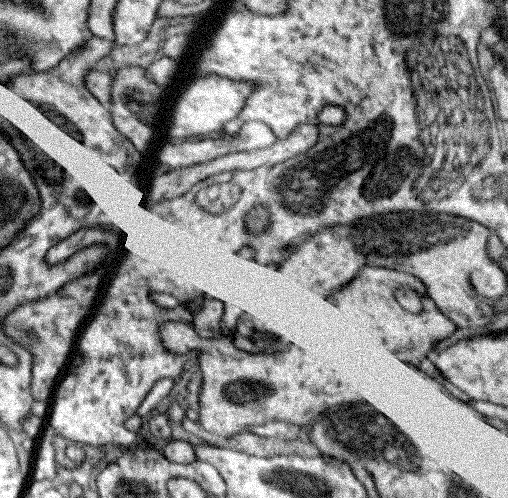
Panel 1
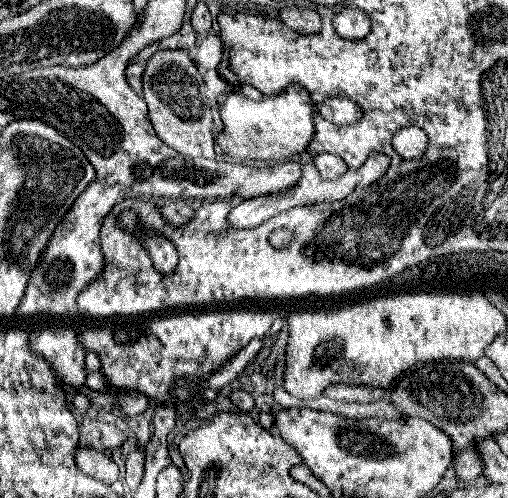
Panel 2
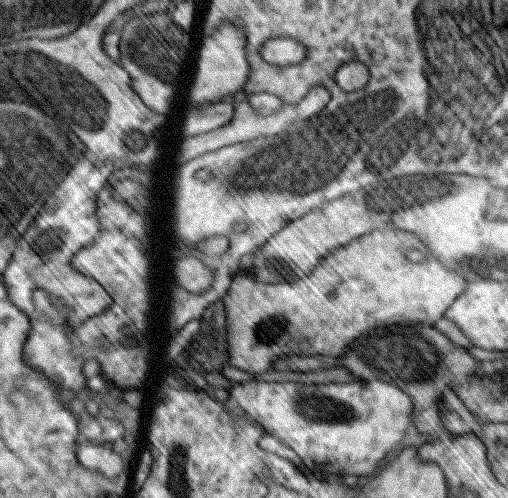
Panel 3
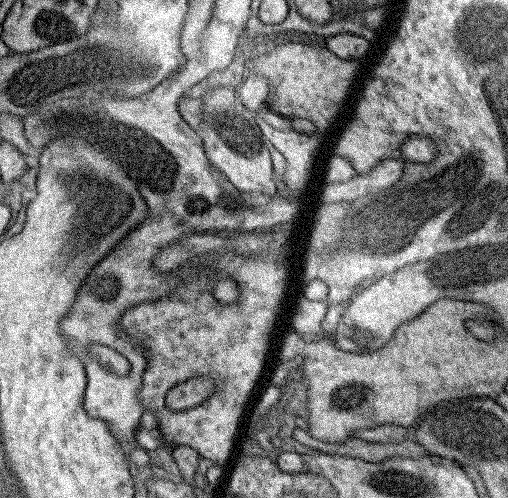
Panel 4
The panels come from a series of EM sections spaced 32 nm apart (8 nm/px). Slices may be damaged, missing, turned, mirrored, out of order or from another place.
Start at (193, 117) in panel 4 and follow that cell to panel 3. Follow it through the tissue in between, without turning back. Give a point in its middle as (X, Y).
(110, 43)

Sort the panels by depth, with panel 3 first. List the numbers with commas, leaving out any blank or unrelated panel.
3, 2, 4, 1

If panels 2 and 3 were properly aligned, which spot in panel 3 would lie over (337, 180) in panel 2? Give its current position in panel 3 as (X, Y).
(274, 118)

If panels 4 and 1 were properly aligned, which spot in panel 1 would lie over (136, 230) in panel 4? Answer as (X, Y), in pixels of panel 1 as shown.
(28, 224)

